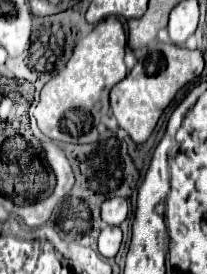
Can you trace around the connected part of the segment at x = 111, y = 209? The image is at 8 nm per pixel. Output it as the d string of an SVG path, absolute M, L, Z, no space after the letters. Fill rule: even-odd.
M112 197L102 203L102 219L108 225L120 225L128 217L128 201L122 197Z

